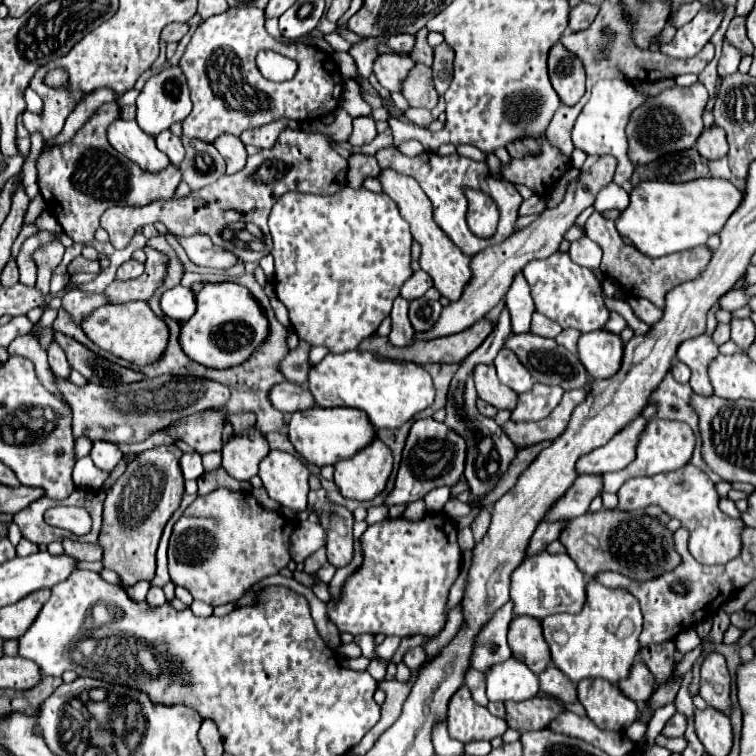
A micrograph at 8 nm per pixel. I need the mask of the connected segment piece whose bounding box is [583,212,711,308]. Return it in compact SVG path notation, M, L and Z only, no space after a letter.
M593 212L583 228L585 228L585 234L603 248L603 260L601 260L603 274L607 278L611 278L613 282L617 282L629 296L645 298L645 300L653 302L657 308L665 306L665 294L669 290L673 290L681 282L695 278L701 270L705 270L705 266L711 260L711 250L705 246L699 246L699 248L687 250L687 252L661 256L661 258L649 258L649 256L641 254L637 248L623 244L621 236L615 228L615 222L603 218L599 212Z

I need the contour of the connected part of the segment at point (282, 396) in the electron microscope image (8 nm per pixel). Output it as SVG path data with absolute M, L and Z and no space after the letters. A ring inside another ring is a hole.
M281 382L281 384L275 384L271 390L269 390L269 402L281 410L283 414L293 414L297 410L305 410L305 408L311 408L315 406L315 400L313 396L309 394L309 390L301 388L301 386L295 386L291 382Z

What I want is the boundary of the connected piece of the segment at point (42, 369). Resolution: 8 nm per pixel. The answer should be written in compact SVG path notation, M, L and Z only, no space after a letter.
M25 334L25 336L19 336L15 338L11 344L9 344L9 354L11 356L27 356L33 360L35 364L35 372L37 372L37 378L41 378L41 382L45 384L45 388L49 388L51 392L55 392L55 396L68 404L59 388L55 386L55 380L53 380L53 374L51 374L51 368L49 368L49 362L47 362L47 352L39 346L39 340L37 340L37 334Z

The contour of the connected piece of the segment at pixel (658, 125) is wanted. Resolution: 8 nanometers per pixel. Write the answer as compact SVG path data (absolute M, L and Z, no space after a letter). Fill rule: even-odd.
M695 82L689 88L673 86L657 96L651 96L641 108L633 110L627 124L629 140L629 160L633 166L645 166L669 152L681 152L695 146L697 138L703 132L703 108L707 104L707 90L701 82Z

